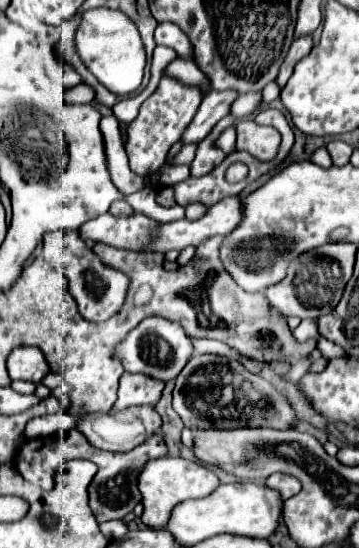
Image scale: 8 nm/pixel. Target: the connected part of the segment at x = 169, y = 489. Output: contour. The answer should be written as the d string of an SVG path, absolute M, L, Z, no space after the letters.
M168 455L160 459L150 459L142 467L142 473L138 475L138 491L142 495L142 505L144 505L142 521L150 529L162 529L166 525L166 519L170 517L174 503L180 503L184 499L206 497L216 487L218 487L218 477L196 461L188 461L182 457L168 457Z

